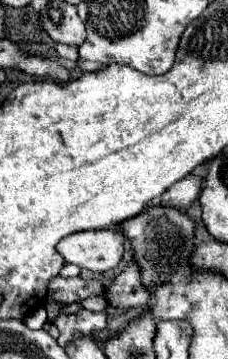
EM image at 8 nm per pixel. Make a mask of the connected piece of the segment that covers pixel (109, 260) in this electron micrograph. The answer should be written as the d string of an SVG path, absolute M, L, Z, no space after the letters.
M103 228L75 232L63 238L55 248L67 264L75 264L91 272L105 272L121 262L123 244L123 234L115 228Z

